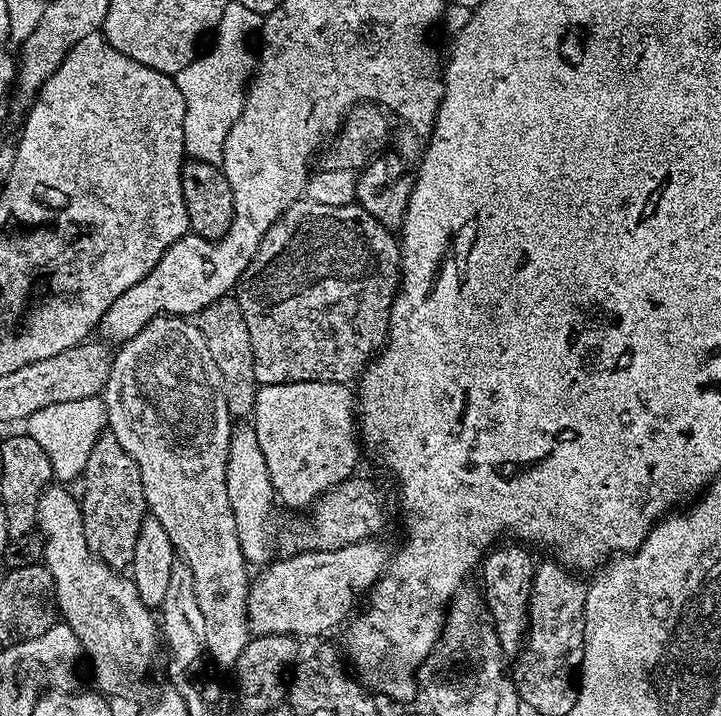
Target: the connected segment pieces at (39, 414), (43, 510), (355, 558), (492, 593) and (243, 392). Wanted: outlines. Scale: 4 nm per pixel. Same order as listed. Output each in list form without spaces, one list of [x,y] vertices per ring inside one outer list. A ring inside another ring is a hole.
[[[91,396],[78,402],[58,402],[54,406],[46,406],[46,410],[38,410],[30,414],[26,421],[26,435],[34,438],[42,450],[46,450],[46,458],[50,458],[55,479],[60,482],[72,480],[83,473],[86,458],[90,458],[90,450],[94,450],[94,442],[105,431],[108,422],[108,409],[103,399]]]
[[[67,487],[45,488],[36,515],[38,532],[44,541],[42,563],[54,578],[56,607],[63,623],[74,630],[86,664],[92,667],[95,691],[109,698],[132,696],[143,686],[152,668],[156,638],[158,642],[158,620],[153,609],[138,598],[131,578],[123,580],[117,569],[92,553],[86,542],[80,500],[64,488]]]
[[[380,538],[359,540],[338,550],[297,552],[295,556],[273,559],[261,571],[264,573],[250,584],[248,622],[251,631],[257,636],[286,634],[303,638],[320,636],[340,623],[343,625],[349,619],[348,611],[356,596],[367,593],[379,581],[389,559],[390,548]]]
[[[508,542],[505,548],[496,546],[482,560],[484,588],[482,595],[488,606],[488,613],[498,634],[498,642],[505,654],[519,653],[528,630],[528,603],[532,593],[532,573],[534,559],[527,547],[516,542]]]
[[[231,295],[223,296],[215,304],[206,306],[198,313],[198,327],[206,346],[210,346],[210,358],[222,374],[222,390],[226,394],[228,413],[234,418],[248,418],[256,411],[256,389],[254,378],[254,350],[250,342],[250,330],[246,330],[246,318]]]

